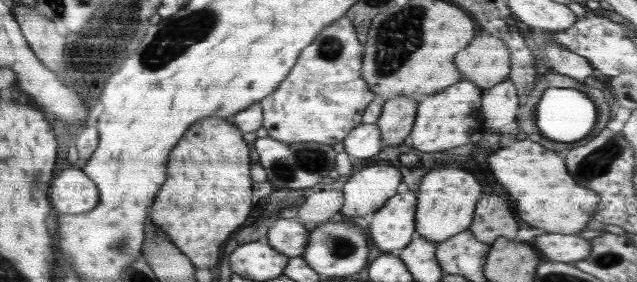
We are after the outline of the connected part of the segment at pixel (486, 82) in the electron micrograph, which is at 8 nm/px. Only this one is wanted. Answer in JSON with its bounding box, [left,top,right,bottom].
[454,30,510,90]

